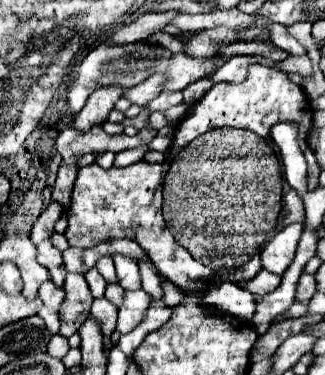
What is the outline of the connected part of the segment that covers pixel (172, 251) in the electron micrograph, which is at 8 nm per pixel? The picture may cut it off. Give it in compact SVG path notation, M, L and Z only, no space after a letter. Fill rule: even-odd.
M140 160L132 166L126 166L126 168L110 168L110 170L102 170L98 164L80 168L74 190L72 190L72 204L66 214L66 218L68 218L66 238L68 238L70 246L80 246L80 248L88 248L88 244L98 244L100 240L108 240L108 238L116 238L116 236L132 238L134 242L138 242L144 248L144 252L148 254L148 258L152 260L152 264L156 266L156 270L160 272L160 276L164 280L170 280L184 294L196 294L196 284L208 286L216 278L216 270L204 266L184 246L180 246L178 240L172 236L172 232L166 226L166 220L162 216L162 184L164 184L166 168L168 168L166 162L164 164L146 164L144 160Z

